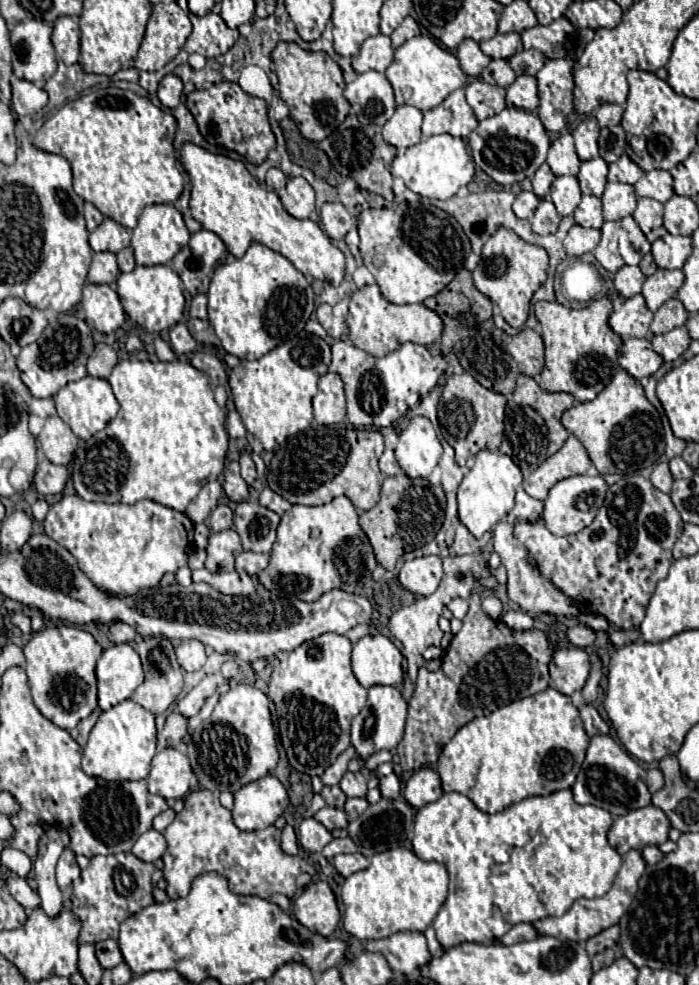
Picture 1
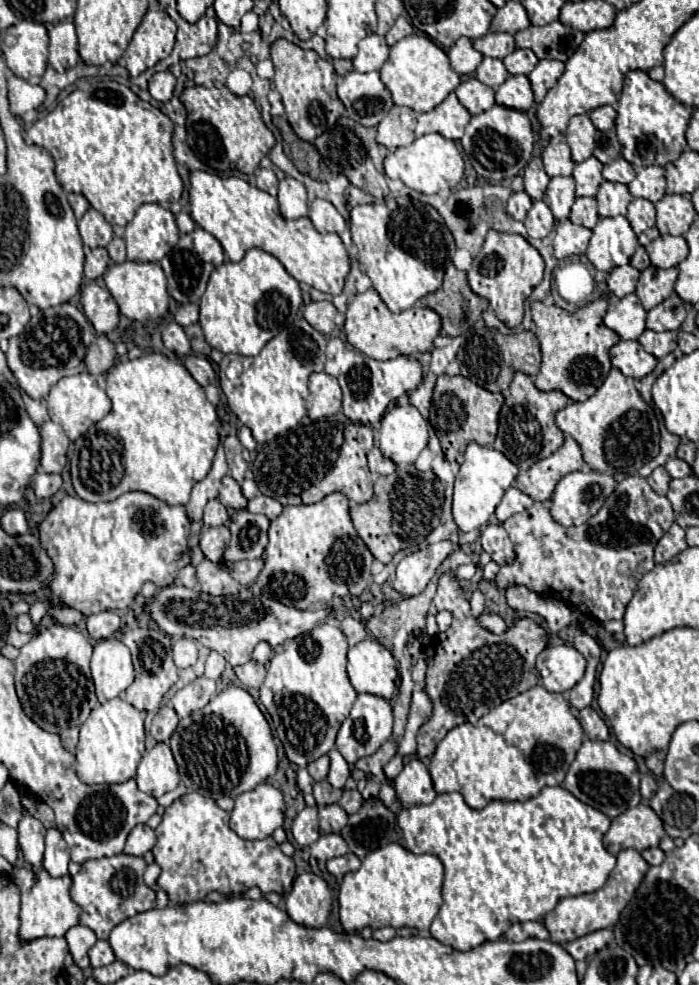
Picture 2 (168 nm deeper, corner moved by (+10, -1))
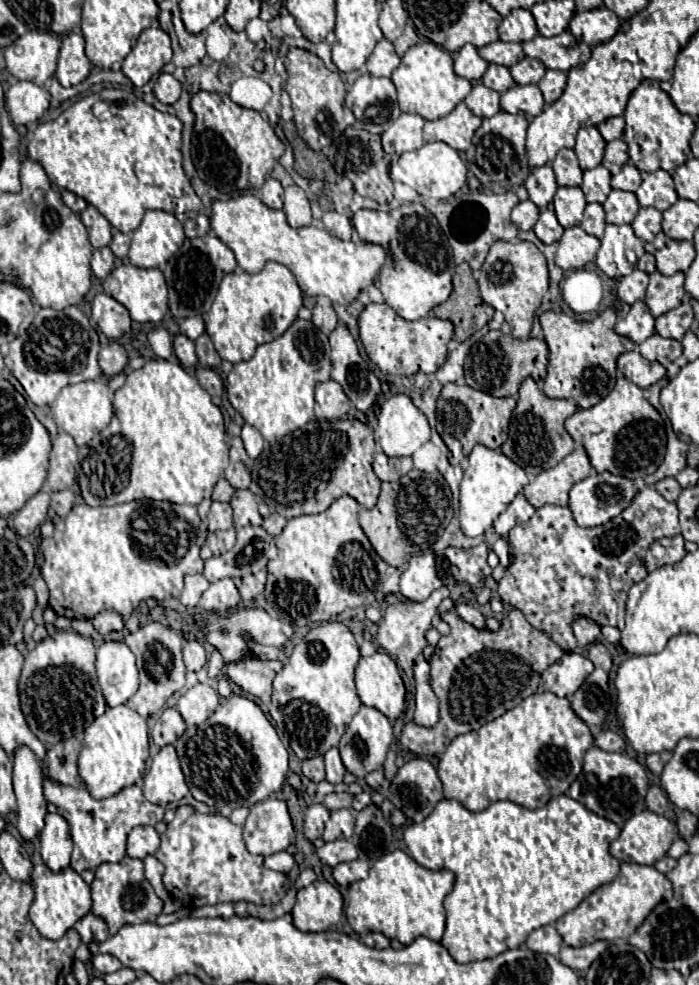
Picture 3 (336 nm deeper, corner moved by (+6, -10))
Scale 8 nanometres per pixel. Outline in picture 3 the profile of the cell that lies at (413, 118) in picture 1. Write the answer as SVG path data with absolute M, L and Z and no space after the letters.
M402 113L388 131L382 133L382 147L386 153L398 153L404 151L416 151L424 145L422 141L422 127L424 119L420 115Z

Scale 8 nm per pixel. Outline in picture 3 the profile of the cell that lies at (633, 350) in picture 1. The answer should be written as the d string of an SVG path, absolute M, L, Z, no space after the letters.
M636 349L622 353L618 357L618 371L620 371L620 375L624 375L628 381L636 383L642 389L654 385L666 373L666 369L658 361L644 359L640 355L640 351L636 351Z

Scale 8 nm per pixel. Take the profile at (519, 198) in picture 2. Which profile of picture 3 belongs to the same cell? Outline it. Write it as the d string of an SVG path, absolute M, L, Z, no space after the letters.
M520 201L514 209L512 209L512 223L520 229L520 231L530 231L534 227L538 219L538 207L532 201Z

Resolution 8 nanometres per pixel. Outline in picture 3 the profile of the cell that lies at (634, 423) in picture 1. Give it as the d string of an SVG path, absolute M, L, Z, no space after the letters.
M620 377L616 387L598 405L578 409L566 419L566 431L576 443L582 443L598 473L608 471L626 479L642 479L658 469L666 451L666 433L662 417L644 399L645 390Z

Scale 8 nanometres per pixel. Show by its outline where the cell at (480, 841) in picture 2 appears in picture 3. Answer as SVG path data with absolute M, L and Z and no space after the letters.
M558 795L558 797L552 797L544 807L540 809L526 809L526 807L520 807L512 801L496 801L492 803L488 809L480 811L480 813L472 813L468 811L464 805L460 805L458 801L454 799L442 799L434 811L422 821L422 823L412 823L404 829L404 841L408 845L408 851L410 855L416 859L418 865L426 867L426 869L450 869L454 875L456 875L456 883L454 883L454 889L450 891L450 895L444 899L444 909L446 909L446 931L442 935L442 945L448 949L448 953L454 957L454 961L458 963L472 963L476 959L492 959L508 949L516 949L520 947L528 933L538 929L538 927L544 927L544 925L554 925L556 919L560 919L564 913L576 909L592 891L596 891L596 887L602 887L602 885L608 885L612 883L612 879L618 875L620 871L620 863L610 855L608 851L608 845L620 835L620 829L604 819L604 817L598 817L596 813L588 811L582 803L574 801L572 797L568 795Z

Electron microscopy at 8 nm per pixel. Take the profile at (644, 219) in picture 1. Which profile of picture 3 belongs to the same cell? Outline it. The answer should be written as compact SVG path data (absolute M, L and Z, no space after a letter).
M642 207L632 223L632 229L636 237L642 239L644 243L652 241L662 231L662 213L652 207Z

